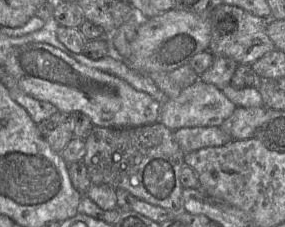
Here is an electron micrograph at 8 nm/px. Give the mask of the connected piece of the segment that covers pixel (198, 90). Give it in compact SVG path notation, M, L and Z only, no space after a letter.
M200 78L193 85L183 88L177 98L167 99L160 105L158 121L172 131L183 127L219 127L237 107L215 85L205 83Z

